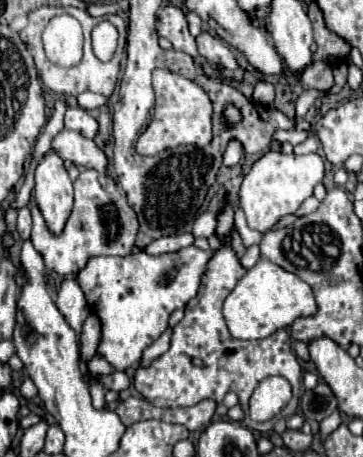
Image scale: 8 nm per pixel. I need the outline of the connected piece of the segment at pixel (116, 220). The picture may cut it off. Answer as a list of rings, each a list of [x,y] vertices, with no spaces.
[[[84,169],[80,171],[78,179],[74,181],[74,191],[76,191],[76,201],[72,215],[62,231],[62,235],[52,235],[40,211],[30,211],[32,213],[32,235],[30,241],[34,249],[42,255],[46,269],[56,271],[58,275],[76,275],[80,269],[86,267],[86,263],[92,257],[98,255],[130,255],[134,251],[134,239],[138,233],[138,219],[128,205],[126,197],[122,191],[112,193],[110,183],[114,183],[110,177],[104,177],[102,185],[102,175],[94,169]]]

